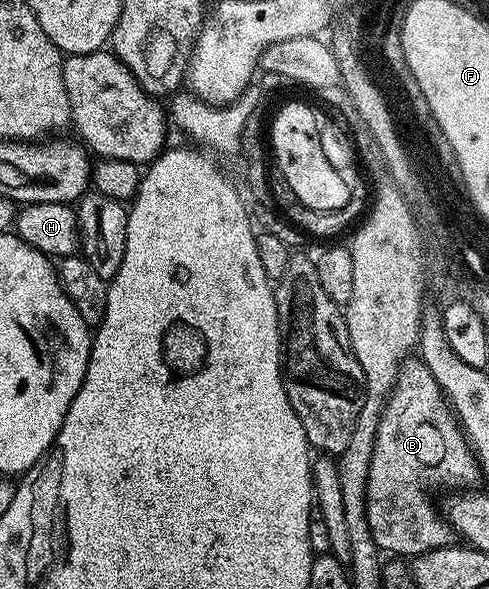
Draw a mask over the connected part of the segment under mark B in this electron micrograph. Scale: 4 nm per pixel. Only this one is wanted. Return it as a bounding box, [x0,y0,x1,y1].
[368,360,470,556]

